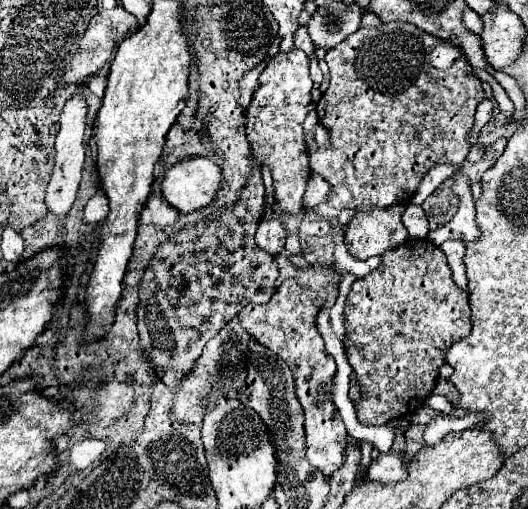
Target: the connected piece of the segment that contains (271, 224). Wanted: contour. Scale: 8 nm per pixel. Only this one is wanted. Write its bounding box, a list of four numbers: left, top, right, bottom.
[256,217,286,255]

